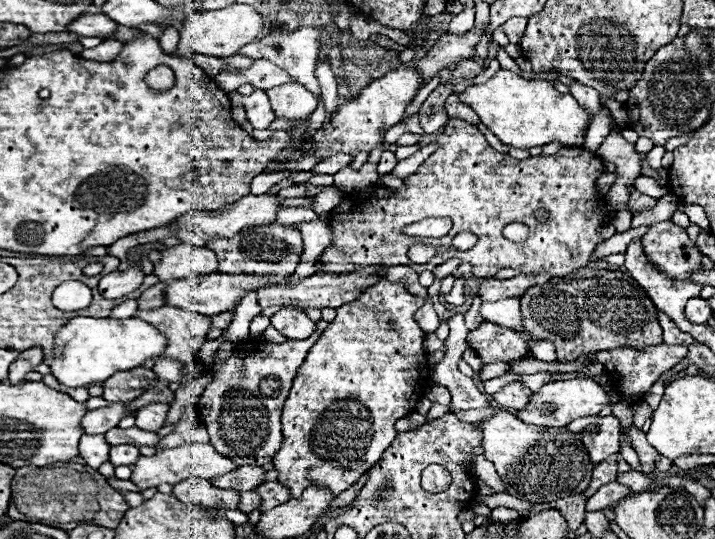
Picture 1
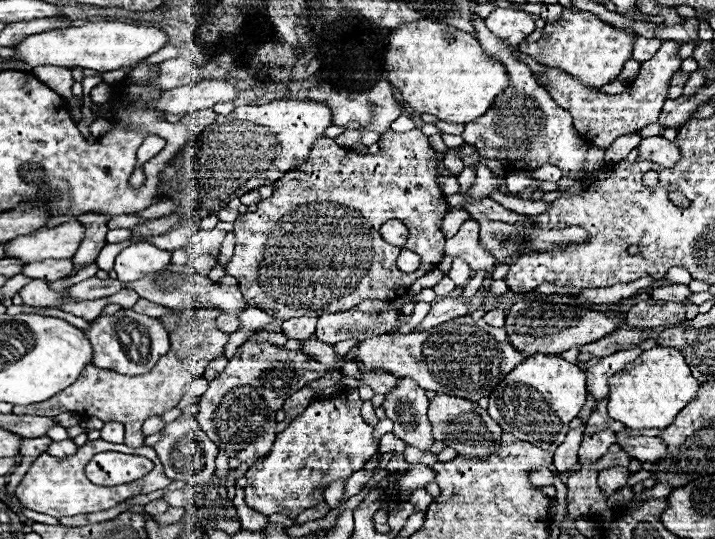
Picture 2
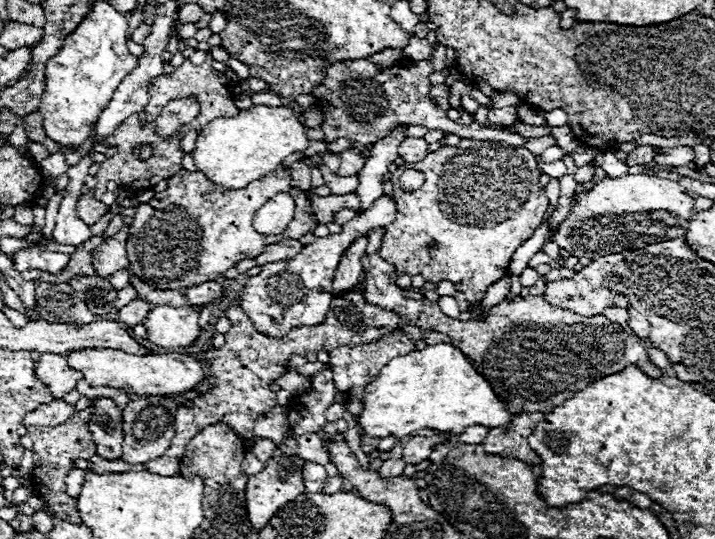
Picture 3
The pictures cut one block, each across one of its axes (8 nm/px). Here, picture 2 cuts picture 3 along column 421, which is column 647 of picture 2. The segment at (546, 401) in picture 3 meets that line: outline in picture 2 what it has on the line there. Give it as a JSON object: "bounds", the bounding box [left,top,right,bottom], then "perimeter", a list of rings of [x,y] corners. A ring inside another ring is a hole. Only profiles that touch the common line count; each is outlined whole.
{"bounds":[625,300,698,328],"perimeter":[[[642,300],[630,308],[625,315],[625,323],[628,328],[658,328],[658,326],[686,322],[696,316],[698,316],[696,304]]]}

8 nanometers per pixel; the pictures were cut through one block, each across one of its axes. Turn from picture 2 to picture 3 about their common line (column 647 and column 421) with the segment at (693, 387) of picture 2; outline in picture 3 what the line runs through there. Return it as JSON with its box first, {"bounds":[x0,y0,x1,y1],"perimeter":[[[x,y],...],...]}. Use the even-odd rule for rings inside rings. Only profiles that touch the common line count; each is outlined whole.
{"bounds":[356,344,514,438],"perimeter":[[[436,344],[436,346],[426,346],[424,350],[416,350],[408,356],[394,358],[386,368],[382,368],[380,376],[374,378],[364,390],[364,410],[360,416],[356,416],[356,422],[360,434],[366,432],[370,436],[380,436],[380,438],[394,434],[396,438],[404,438],[420,428],[450,432],[452,436],[458,436],[466,428],[476,424],[486,428],[502,428],[510,424],[512,418],[514,414],[506,410],[506,402],[494,392],[490,382],[474,368],[474,364],[468,360],[466,354],[458,352],[458,348],[452,344]]]}

